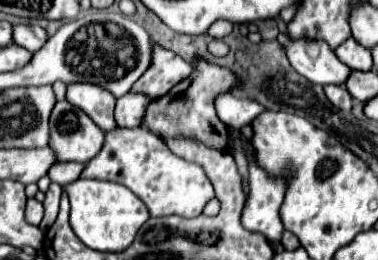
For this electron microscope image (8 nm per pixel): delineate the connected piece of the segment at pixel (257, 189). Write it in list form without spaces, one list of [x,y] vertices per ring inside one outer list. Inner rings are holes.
[[[245,142],[245,152],[249,158],[249,200],[245,204],[241,224],[251,230],[267,236],[273,242],[281,240],[283,224],[279,218],[279,206],[285,196],[285,182],[269,178],[253,160],[253,154],[249,154],[249,142]]]

